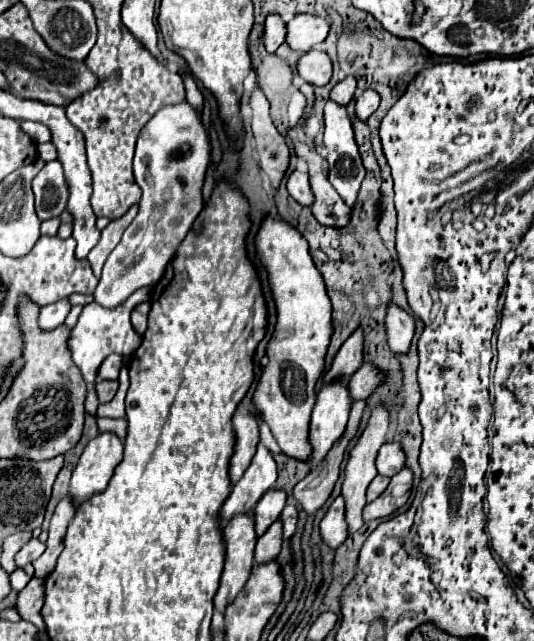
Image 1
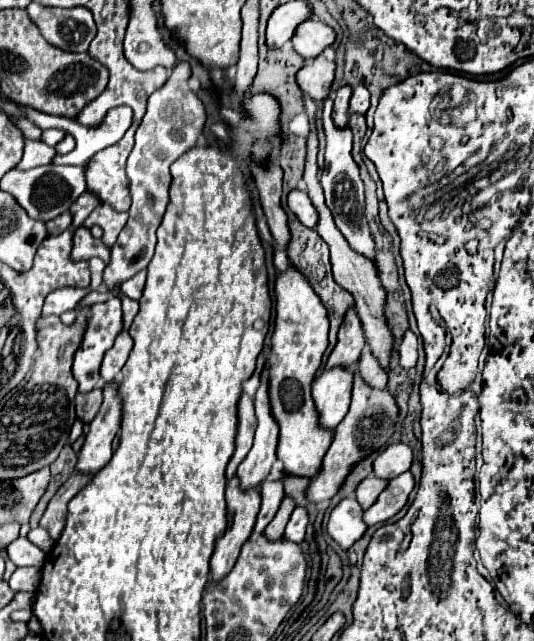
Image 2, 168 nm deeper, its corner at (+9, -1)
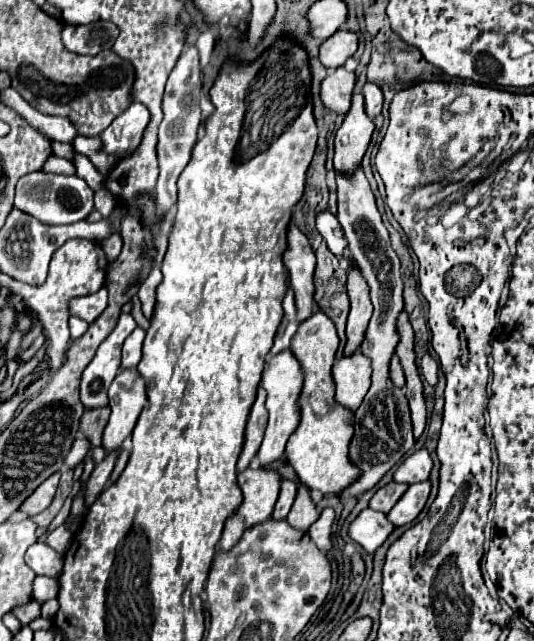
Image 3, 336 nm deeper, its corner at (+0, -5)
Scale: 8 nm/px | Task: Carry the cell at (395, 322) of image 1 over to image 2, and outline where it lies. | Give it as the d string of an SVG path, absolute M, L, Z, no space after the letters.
M408 330L400 344L400 364L406 370L414 370L416 362L418 362L418 340L416 340L416 334Z

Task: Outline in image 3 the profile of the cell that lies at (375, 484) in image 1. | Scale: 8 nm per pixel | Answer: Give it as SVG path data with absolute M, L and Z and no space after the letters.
M389 482L389 484L381 486L381 488L373 494L373 498L369 500L369 508L387 514L387 512L395 506L395 502L405 494L405 490L407 490L407 484Z

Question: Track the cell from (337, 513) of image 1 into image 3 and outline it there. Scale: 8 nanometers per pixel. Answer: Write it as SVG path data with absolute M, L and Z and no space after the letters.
M365 508L359 512L359 516L349 524L349 536L355 540L359 546L365 548L365 552L373 554L391 534L393 524L387 522L383 512Z

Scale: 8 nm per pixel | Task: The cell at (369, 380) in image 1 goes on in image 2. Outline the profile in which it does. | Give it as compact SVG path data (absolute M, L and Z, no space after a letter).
M364 348L362 358L360 358L360 374L362 374L366 384L370 384L374 388L380 388L380 390L386 388L388 374L386 374L386 370L380 368L378 360L372 356L372 352L368 348Z

